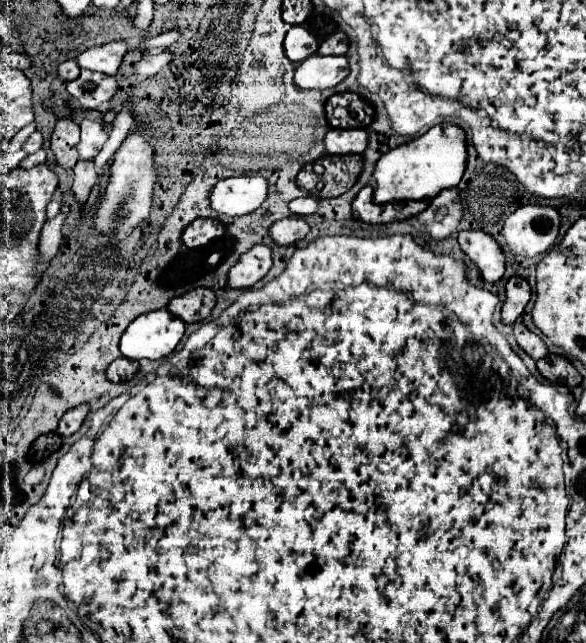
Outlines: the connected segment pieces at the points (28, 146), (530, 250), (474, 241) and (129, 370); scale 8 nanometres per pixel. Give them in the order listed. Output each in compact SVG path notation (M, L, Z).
M36 130L36 132L32 132L32 134L28 136L28 140L24 142L22 150L28 152L28 154L32 154L32 152L36 152L36 150L40 150L40 148L42 148L42 134Z
M526 204L512 212L504 222L508 248L520 256L538 256L548 252L560 230L560 214L552 206Z
M462 230L460 248L476 262L486 282L498 282L504 274L504 252L494 236L482 230Z
M118 358L114 360L108 370L106 370L106 376L110 382L128 382L136 376L138 372L138 362L136 360L128 360L128 358Z

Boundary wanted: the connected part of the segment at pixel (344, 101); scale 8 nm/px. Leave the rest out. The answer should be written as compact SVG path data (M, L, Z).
M340 92L326 102L326 118L332 128L368 128L374 106L354 92Z

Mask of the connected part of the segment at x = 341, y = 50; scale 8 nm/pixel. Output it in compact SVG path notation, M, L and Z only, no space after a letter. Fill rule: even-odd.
M336 32L332 34L328 40L324 40L318 48L320 56L340 56L348 52L348 36L344 32Z

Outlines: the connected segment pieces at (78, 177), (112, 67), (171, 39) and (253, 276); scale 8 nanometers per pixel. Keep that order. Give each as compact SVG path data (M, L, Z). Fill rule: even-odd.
M78 160L78 164L72 170L74 170L72 192L74 192L76 204L82 206L88 200L90 188L96 184L96 178L98 178L94 170L94 160Z
M115 40L82 52L76 60L78 60L78 65L81 68L88 68L88 70L96 70L96 72L114 76L118 72L120 64L122 64L122 58L127 51L128 47L125 41Z
M170 30L170 32L164 32L160 36L154 36L154 38L148 38L146 40L146 48L156 48L156 46L172 46L176 40L180 38L180 32L178 30Z
M258 244L256 248L250 248L230 270L228 284L230 288L246 290L254 286L258 280L262 280L270 268L272 268L272 250L264 244Z

